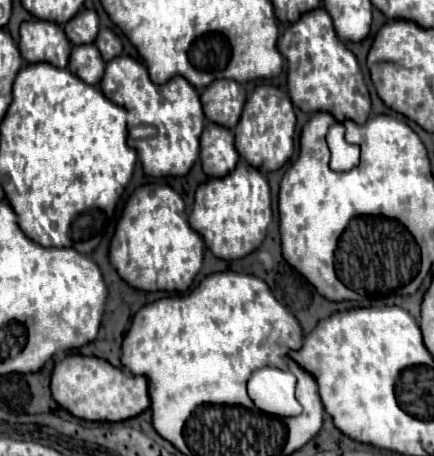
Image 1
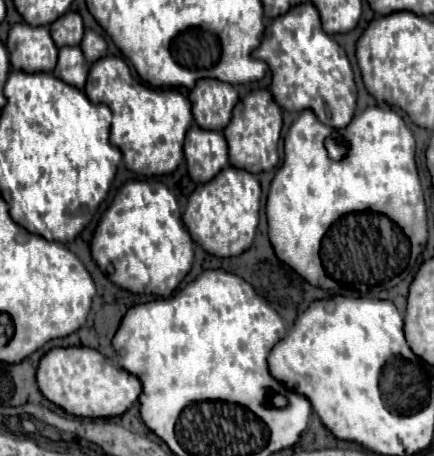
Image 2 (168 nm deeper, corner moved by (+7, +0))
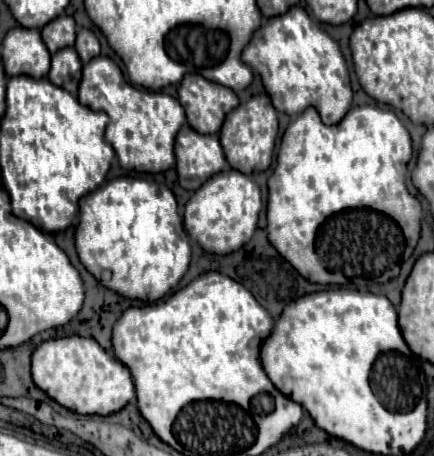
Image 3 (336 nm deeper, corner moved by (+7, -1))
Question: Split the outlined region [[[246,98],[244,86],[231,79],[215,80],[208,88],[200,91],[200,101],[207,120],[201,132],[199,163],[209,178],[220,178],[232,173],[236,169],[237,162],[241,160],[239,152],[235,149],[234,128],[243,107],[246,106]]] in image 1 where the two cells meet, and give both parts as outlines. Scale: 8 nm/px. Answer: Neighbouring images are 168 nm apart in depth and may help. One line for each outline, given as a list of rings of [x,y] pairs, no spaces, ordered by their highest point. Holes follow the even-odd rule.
[[[231,79],[215,80],[208,88],[200,91],[205,118],[229,130],[236,127],[246,106],[246,98],[244,86]]]
[[[207,119],[200,138],[199,163],[202,166],[203,172],[205,172],[209,178],[224,177],[236,169],[239,160],[241,160],[241,158],[239,152],[235,149],[234,130],[229,130],[227,127],[220,127],[217,123],[212,123],[211,120]]]

